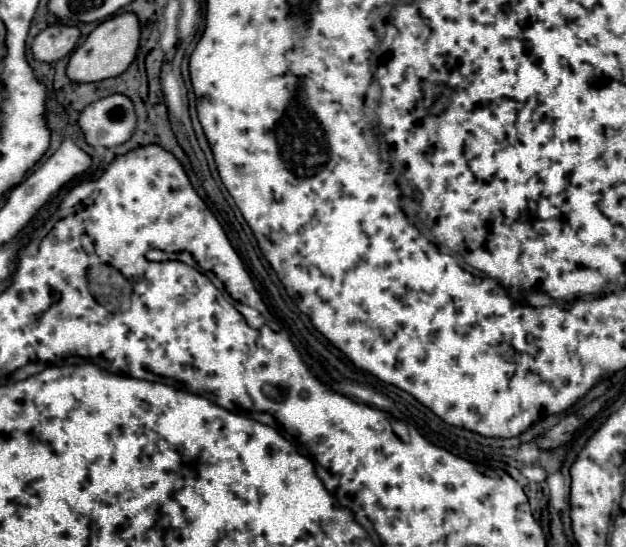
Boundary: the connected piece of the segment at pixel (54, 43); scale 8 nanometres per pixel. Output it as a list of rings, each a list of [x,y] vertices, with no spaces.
[[[51,25],[35,37],[31,45],[33,59],[47,63],[59,61],[73,51],[77,39],[79,29],[75,25]]]

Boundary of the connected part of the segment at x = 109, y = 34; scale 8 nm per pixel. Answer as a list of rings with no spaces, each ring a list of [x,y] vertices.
[[[121,13],[109,17],[107,21],[99,23],[89,33],[85,43],[81,43],[71,53],[67,63],[67,77],[75,83],[93,83],[93,81],[103,81],[107,77],[117,77],[135,59],[137,47],[139,47],[139,19],[133,13]]]

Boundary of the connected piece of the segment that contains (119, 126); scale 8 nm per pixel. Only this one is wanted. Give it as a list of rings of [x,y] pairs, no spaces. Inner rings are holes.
[[[109,95],[89,103],[79,113],[77,123],[89,145],[117,147],[131,137],[137,117],[129,97]]]

